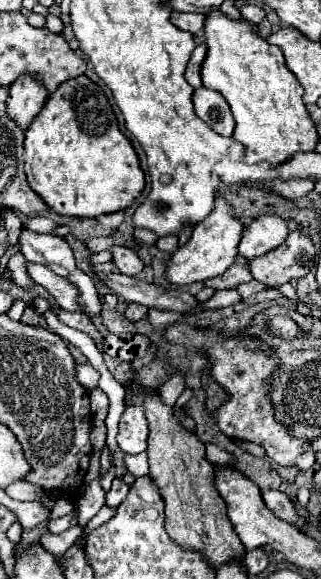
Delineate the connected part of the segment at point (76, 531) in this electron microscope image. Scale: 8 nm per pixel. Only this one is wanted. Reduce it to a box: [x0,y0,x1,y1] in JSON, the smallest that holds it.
[40,524,81,562]

